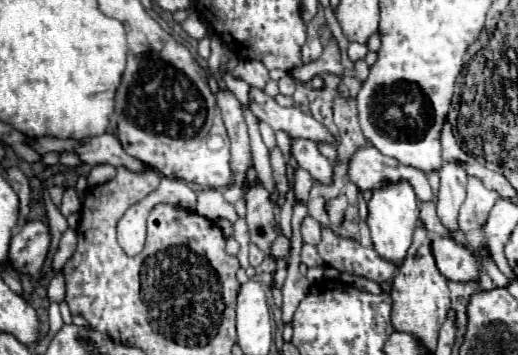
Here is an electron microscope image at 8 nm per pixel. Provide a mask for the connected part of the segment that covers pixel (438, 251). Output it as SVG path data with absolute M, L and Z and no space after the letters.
M434 238L432 254L442 276L454 282L478 280L476 254L464 246L458 246L452 238Z

